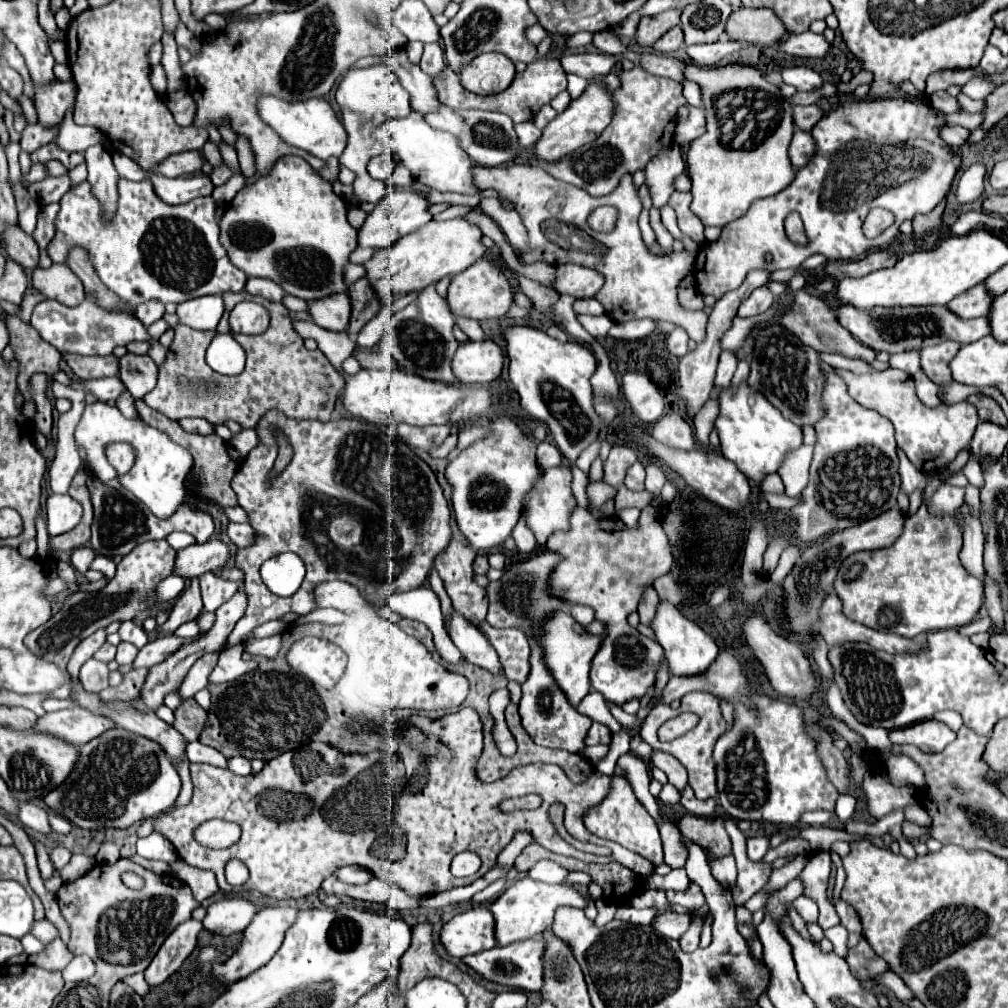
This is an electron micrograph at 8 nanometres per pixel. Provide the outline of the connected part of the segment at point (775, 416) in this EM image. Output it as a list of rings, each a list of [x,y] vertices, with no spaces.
[[[746,379],[734,387],[724,387],[718,391],[720,413],[714,421],[714,429],[720,437],[720,451],[726,459],[734,461],[742,473],[746,473],[754,483],[768,473],[774,473],[786,451],[802,445],[802,429],[782,417],[782,413]]]

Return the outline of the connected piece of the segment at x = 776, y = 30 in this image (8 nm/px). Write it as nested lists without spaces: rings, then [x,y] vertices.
[[[738,9],[728,17],[726,27],[732,39],[766,47],[776,47],[790,33],[782,19],[770,9]]]

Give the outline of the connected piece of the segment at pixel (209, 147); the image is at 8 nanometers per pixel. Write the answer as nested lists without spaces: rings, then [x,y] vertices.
[[[210,139],[203,146],[204,155],[213,167],[219,167],[222,164],[222,157],[218,147],[212,144]]]

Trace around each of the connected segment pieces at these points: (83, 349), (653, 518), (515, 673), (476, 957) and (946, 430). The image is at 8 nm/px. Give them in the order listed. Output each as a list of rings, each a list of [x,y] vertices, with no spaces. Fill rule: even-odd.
[[[86,297],[84,303],[78,307],[66,307],[58,301],[44,301],[34,307],[32,313],[32,327],[40,333],[44,341],[54,345],[60,353],[78,353],[78,355],[110,355],[116,345],[126,345],[128,341],[147,341],[151,348],[148,355],[157,365],[160,365],[166,357],[167,349],[159,341],[148,335],[146,327],[132,315],[124,313],[106,313],[90,297]]]
[[[576,507],[570,515],[570,529],[552,533],[546,547],[562,557],[558,569],[550,575],[550,591],[572,605],[592,607],[596,619],[608,625],[602,647],[592,661],[592,689],[614,705],[642,699],[654,685],[656,673],[666,663],[666,657],[662,647],[654,639],[640,635],[638,629],[632,629],[626,617],[636,611],[642,587],[652,585],[656,577],[666,575],[672,567],[672,551],[658,511],[654,507],[642,509],[638,529],[628,529],[618,517],[594,519],[586,509]]]
[[[482,621],[480,629],[496,649],[500,663],[504,665],[506,679],[522,685],[530,673],[530,663],[528,663],[530,647],[524,633],[516,629],[496,629],[488,625],[488,621]]]
[[[532,937],[526,941],[518,941],[514,945],[496,945],[488,951],[468,955],[464,961],[488,981],[506,985],[510,989],[538,991],[544,985],[544,951],[546,951],[546,941],[542,937],[540,939]]]
[[[834,369],[834,373],[844,379],[848,393],[855,401],[892,421],[898,447],[920,471],[942,471],[960,451],[970,449],[972,433],[978,423],[978,413],[972,403],[960,401],[930,409],[918,399],[912,377],[900,369],[886,369],[874,375],[855,375],[846,369]]]

